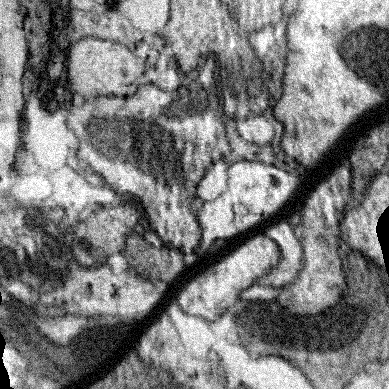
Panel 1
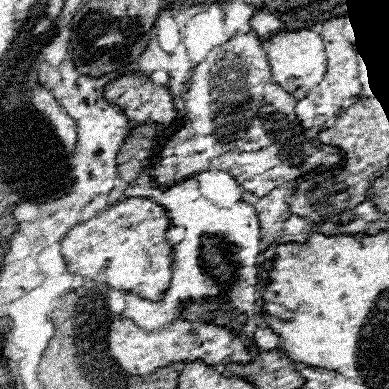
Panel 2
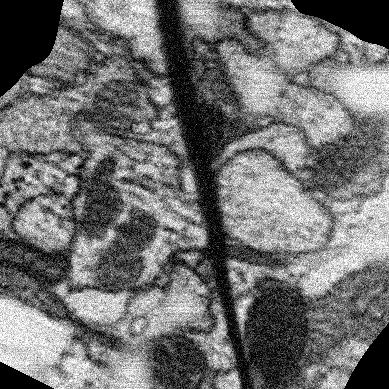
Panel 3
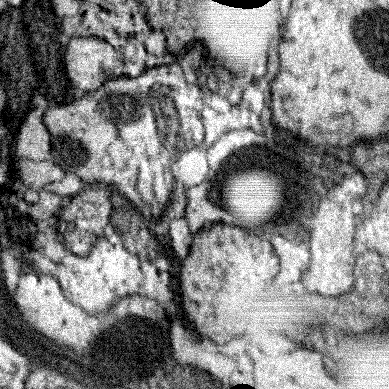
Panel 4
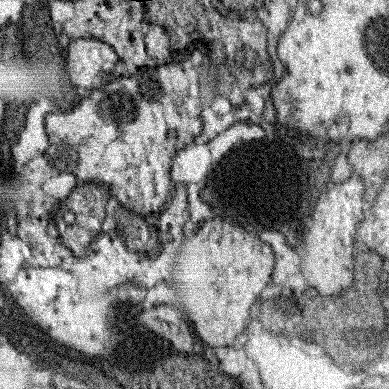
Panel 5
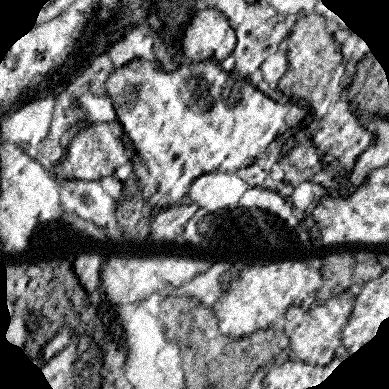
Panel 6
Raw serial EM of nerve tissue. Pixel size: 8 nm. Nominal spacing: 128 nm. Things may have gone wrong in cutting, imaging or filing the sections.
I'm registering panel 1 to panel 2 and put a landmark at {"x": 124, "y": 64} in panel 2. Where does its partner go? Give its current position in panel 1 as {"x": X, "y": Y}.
{"x": 60, "y": 236}

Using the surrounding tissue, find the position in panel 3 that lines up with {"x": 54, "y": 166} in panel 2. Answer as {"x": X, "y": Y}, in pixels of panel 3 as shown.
{"x": 265, "y": 311}

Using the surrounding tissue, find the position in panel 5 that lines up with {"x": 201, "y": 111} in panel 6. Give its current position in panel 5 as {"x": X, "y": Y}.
{"x": 129, "y": 117}

